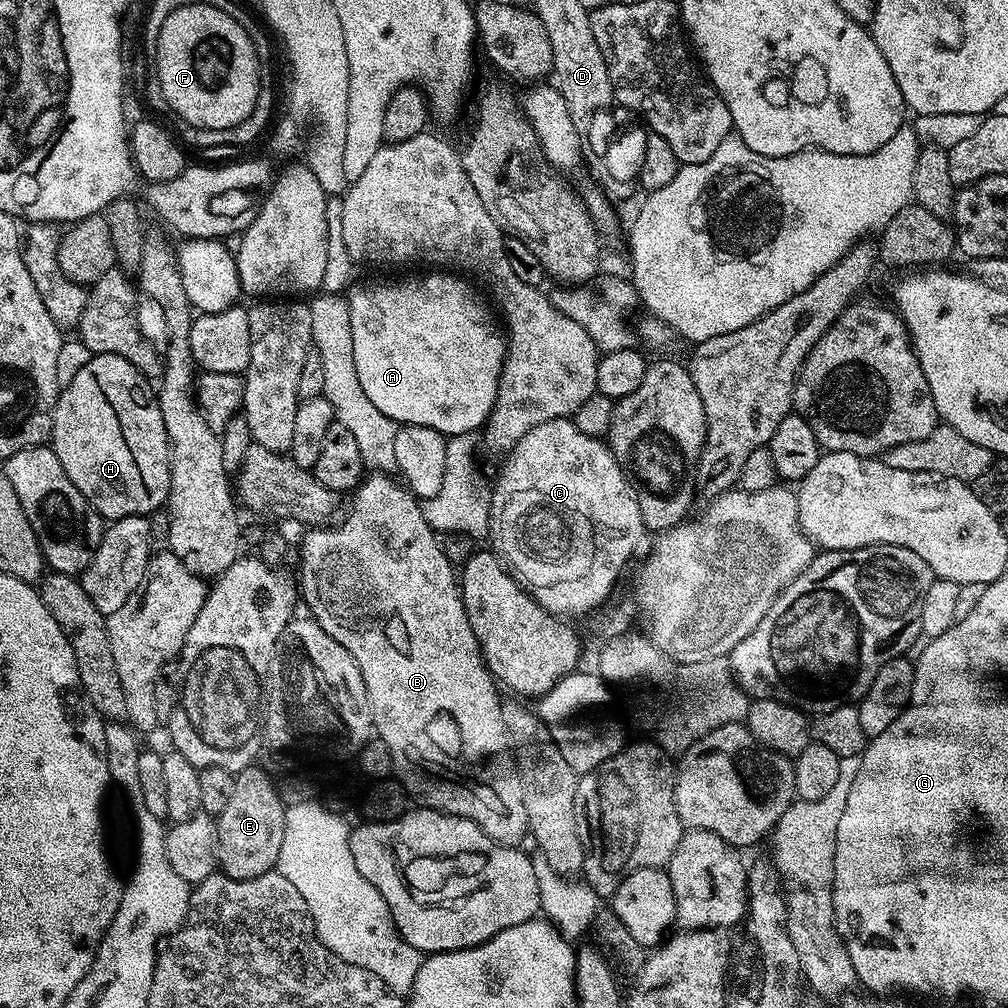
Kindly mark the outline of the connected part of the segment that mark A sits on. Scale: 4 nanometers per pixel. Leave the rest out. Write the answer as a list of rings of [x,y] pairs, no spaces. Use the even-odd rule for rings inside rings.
[[[444,270],[429,272],[432,272],[429,276],[416,276],[413,280],[392,280],[389,284],[359,284],[359,282],[356,282],[351,285],[346,297],[350,308],[350,325],[353,331],[354,367],[357,370],[358,380],[362,384],[362,390],[366,397],[370,398],[382,414],[395,420],[400,426],[406,424],[430,426],[430,430],[438,430],[445,438],[466,436],[483,429],[484,425],[488,423],[488,415],[492,412],[492,407],[496,404],[498,382],[504,369],[506,336],[494,315],[493,309],[491,307],[488,309],[484,305],[485,297],[483,295],[480,297],[467,284],[469,281],[463,275],[449,274]]]

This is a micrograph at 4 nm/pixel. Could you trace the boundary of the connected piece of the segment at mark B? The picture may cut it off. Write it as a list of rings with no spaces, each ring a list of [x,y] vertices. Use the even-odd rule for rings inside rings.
[[[388,474],[365,475],[364,479],[361,480],[359,487],[351,493],[350,499],[352,499],[352,505],[349,506],[348,513],[345,514],[344,521],[342,521],[341,524],[332,522],[327,526],[309,527],[307,531],[305,531],[308,533],[305,534],[304,541],[300,544],[300,580],[298,576],[298,592],[302,597],[302,604],[305,604],[305,606],[309,608],[307,611],[310,613],[311,619],[318,621],[322,626],[322,630],[326,630],[326,634],[330,634],[339,644],[346,646],[346,650],[350,650],[350,654],[358,662],[358,670],[362,670],[362,682],[366,682],[366,694],[370,698],[370,710],[372,711],[372,722],[375,735],[379,737],[379,739],[384,740],[386,746],[390,746],[390,754],[392,755],[395,771],[398,773],[398,776],[400,772],[401,777],[399,776],[399,779],[402,781],[405,789],[407,789],[413,797],[421,796],[421,798],[424,799],[421,801],[423,801],[427,807],[435,808],[438,812],[448,812],[451,816],[461,816],[470,822],[474,822],[483,832],[485,832],[486,835],[490,838],[494,838],[500,844],[511,844],[513,846],[519,845],[521,843],[519,840],[522,839],[523,836],[527,837],[529,835],[526,803],[523,802],[520,769],[517,767],[517,759],[514,757],[512,749],[509,747],[506,724],[503,722],[502,718],[502,696],[499,696],[499,694],[496,693],[496,688],[498,689],[497,681],[494,679],[492,671],[488,668],[488,663],[484,661],[484,653],[480,650],[480,643],[476,641],[474,630],[466,618],[464,597],[460,595],[457,569],[446,558],[446,554],[444,553],[444,549],[441,541],[438,539],[437,533],[426,522],[421,501],[413,496],[403,483],[397,482],[397,484],[395,484],[391,479],[393,479],[393,477]]]

